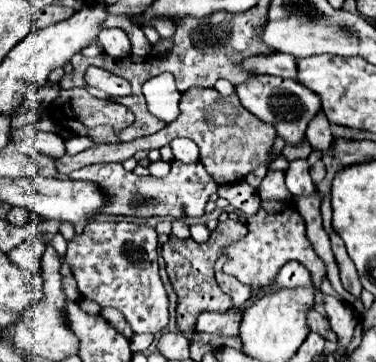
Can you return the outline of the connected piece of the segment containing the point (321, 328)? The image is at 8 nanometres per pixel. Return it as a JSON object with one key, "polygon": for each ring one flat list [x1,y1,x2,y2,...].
{"polygon":[[313,308,307,312,307,324,309,324,309,328,311,328,313,332,321,334,325,340,329,340,329,342,335,342,335,340,337,340,337,338,335,338,335,334,331,332,331,328,329,328,327,318,325,318,325,316,321,316,319,312,315,312]]}

